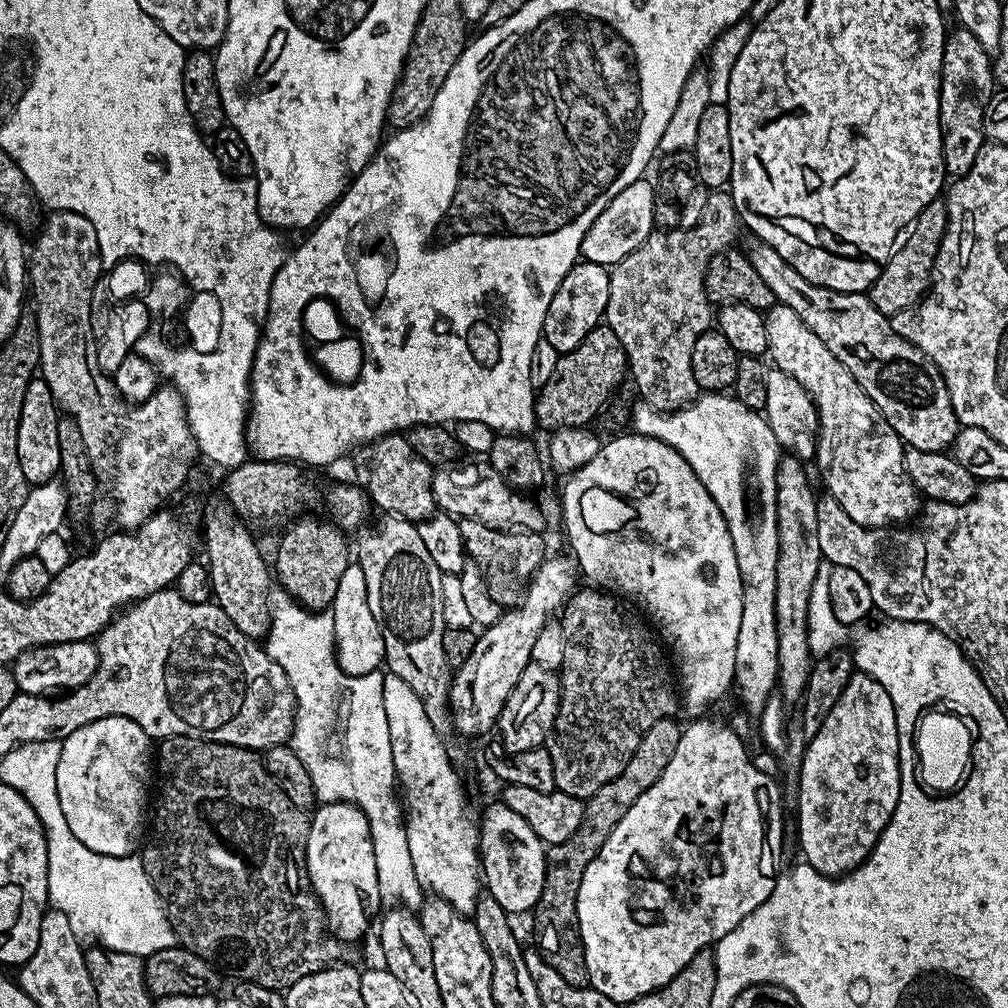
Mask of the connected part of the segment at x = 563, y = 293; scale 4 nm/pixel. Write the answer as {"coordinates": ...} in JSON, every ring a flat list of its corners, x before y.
{"coordinates":[[581,259,569,270,566,278,562,278,562,286,558,286,558,290,554,290,554,298,550,298,550,310,546,310,546,318,544,319,544,335,543,339,550,342,554,346,554,350,563,354,574,350,586,338,586,334,590,334,590,330,594,330,603,321,604,311,606,310,606,302,610,298,610,272,605,265,595,264,586,259]]}

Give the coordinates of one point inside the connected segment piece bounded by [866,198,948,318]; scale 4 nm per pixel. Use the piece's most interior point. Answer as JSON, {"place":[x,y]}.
{"place":[905,279]}

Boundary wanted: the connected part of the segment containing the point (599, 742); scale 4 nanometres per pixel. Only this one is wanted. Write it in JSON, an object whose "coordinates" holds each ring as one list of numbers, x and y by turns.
{"coordinates":[[596,586,587,587,573,592,562,609,566,650,558,670,560,709,546,744,550,762,554,762,556,791,577,796,583,801,626,770,626,762,630,762,634,750,638,750,638,742,642,742,646,730,650,730,654,722,675,717,676,708,678,712,674,668,668,665,669,653,657,633,653,629,652,633,638,617,631,616,615,595]]}

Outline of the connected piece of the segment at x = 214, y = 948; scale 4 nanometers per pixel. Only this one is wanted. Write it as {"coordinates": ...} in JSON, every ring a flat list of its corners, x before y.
{"coordinates":[[169,736,161,739,158,744,158,780,159,776,160,801,157,804,155,801,154,804,156,817,153,820,151,817,150,831,142,844,142,859,150,882,156,887,156,893,166,905,168,919,176,923,176,928,180,928,180,936,184,936,179,947,198,954,198,958,210,962,212,967,221,973,229,972,230,975,237,976,240,982,277,990,286,990,294,986,298,978,306,978,306,974,314,974,335,965,339,961,336,959,343,954,345,945,326,931,324,905,317,900,308,877,306,842,309,813,290,802,290,798,284,794,283,787,278,786,277,781,273,780,272,775,266,770,263,759,251,748,239,748,189,736]]}

